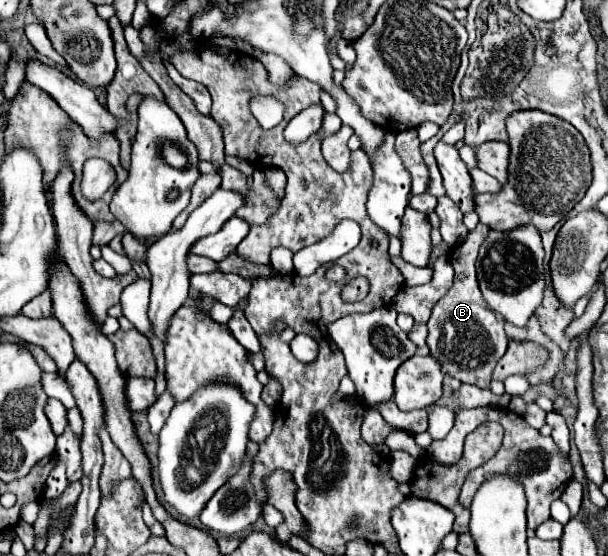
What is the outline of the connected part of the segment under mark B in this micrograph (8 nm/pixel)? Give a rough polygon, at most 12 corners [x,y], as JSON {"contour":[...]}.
{"contour":[[490,227],[452,247],[456,271],[428,321],[430,355],[448,375],[490,385],[508,349],[474,261]]}

